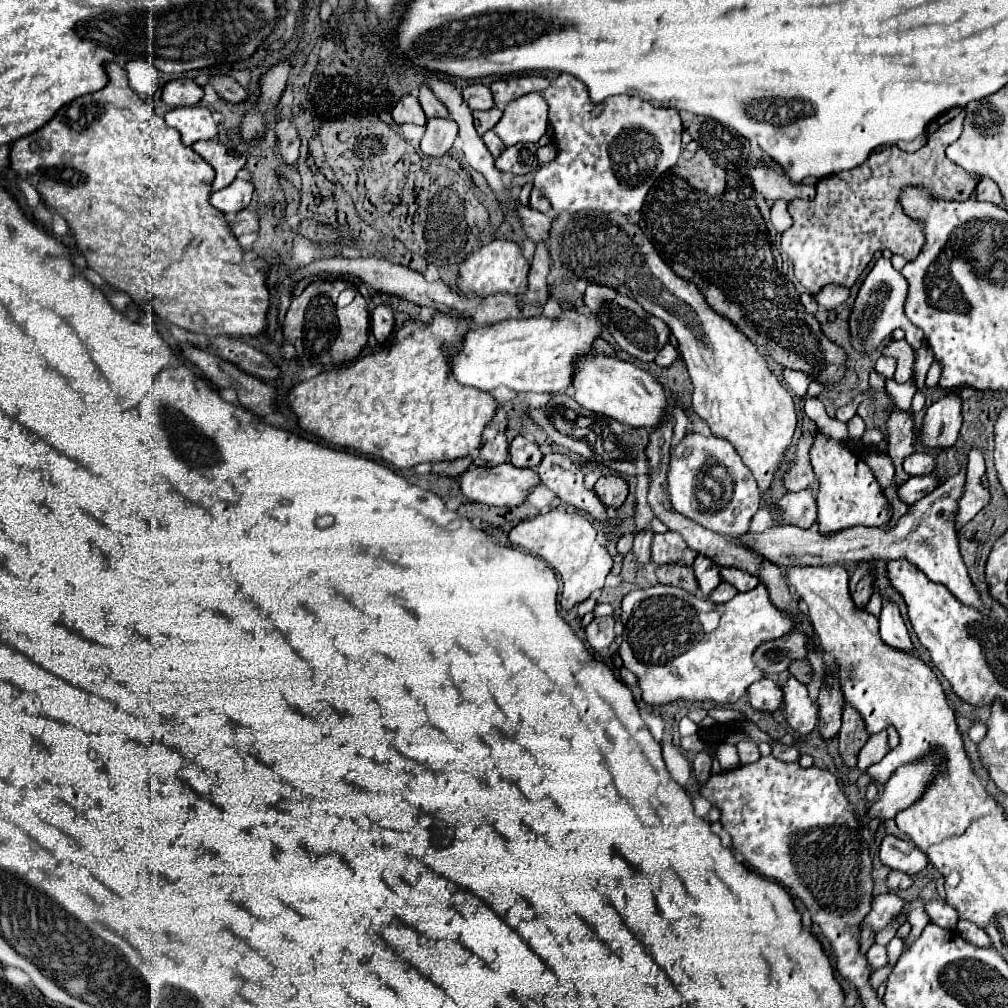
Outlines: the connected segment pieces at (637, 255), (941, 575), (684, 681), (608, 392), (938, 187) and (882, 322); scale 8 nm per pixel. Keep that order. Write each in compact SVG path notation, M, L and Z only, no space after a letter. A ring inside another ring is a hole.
M561 212L549 230L549 252L553 266L565 276L565 278L581 278L585 282L603 284L609 288L615 288L623 296L635 298L649 314L665 320L665 324L671 328L673 336L679 340L679 352L681 358L687 364L689 376L693 380L693 412L699 414L711 428L713 434L727 438L737 448L743 462L753 472L755 480L759 482L761 494L767 496L767 488L773 480L773 472L779 468L785 448L789 446L797 416L793 408L791 394L783 388L783 384L777 380L775 374L767 368L767 362L763 354L757 350L757 346L741 332L737 326L715 312L705 296L701 294L699 286L693 282L683 280L673 272L673 268L659 256L659 252L653 248L649 238L643 234L643 230L629 220L629 216L619 212L579 212L569 214Z
M957 452L959 474L945 480L937 490L915 502L909 512L893 528L849 528L831 536L823 536L815 530L801 530L797 526L771 526L763 534L755 534L753 542L747 542L749 548L769 558L777 566L829 566L829 564L847 564L861 560L897 560L909 558L925 576L937 584L947 586L947 590L965 606L973 606L979 612L985 610L977 588L973 586L969 572L959 554L959 542L955 532L957 500L963 496L967 456Z
M759 582L751 592L737 594L731 602L725 604L715 604L711 600L703 600L697 594L689 594L683 588L677 586L651 586L643 590L629 592L623 598L621 606L621 616L623 616L623 642L619 646L619 656L623 658L623 666L629 668L641 684L643 700L649 706L659 706L659 704L669 704L673 700L691 700L691 702L719 702L719 704L733 704L737 702L743 694L747 694L747 688L763 677L763 672L755 666L753 661L753 652L769 640L781 638L789 634L791 630L797 628L797 622L793 616L781 608L777 608L767 592L767 586ZM679 632L689 632L693 638L681 640L677 638L675 646L675 634Z
M589 354L577 362L575 378L575 400L585 406L591 412L605 414L609 418L615 418L617 422L629 426L629 428L645 428L653 432L657 426L661 426L667 418L667 412L671 408L689 408L681 404L671 392L665 390L665 386L653 378L649 372L637 368L631 362L623 362L615 356L603 356L603 354Z
M951 108L939 114L927 126L927 144L909 154L897 146L887 146L873 152L861 166L845 170L817 182L815 200L789 202L793 226L783 232L781 248L793 260L795 278L811 292L821 292L827 284L853 286L863 274L875 252L891 250L907 260L917 258L923 246L921 226L911 220L899 206L899 188L913 184L929 188L939 200L967 200L971 198L977 178L945 156L945 148L961 136L963 108Z
M879 258L877 264L873 266L873 270L869 272L869 276L865 278L865 282L857 294L855 306L853 306L853 314L849 320L851 346L859 352L871 354L891 336L891 332L895 328L903 328L907 334L907 342L913 346L913 350L919 350L923 346L923 332L907 320L907 316L903 312L905 298L907 298L907 280L901 276L901 272L897 272L891 266L891 262L887 258Z

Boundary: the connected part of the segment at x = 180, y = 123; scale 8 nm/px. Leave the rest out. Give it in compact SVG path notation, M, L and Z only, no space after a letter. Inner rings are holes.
M191 106L191 108L173 108L165 114L167 126L181 132L183 144L193 146L199 140L217 136L217 122L209 108Z

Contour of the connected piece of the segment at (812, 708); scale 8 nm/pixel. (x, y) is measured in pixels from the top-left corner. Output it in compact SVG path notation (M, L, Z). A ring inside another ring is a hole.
M793 676L785 682L783 692L785 692L783 710L789 726L799 734L807 736L817 726L817 720L819 720L817 704L809 698L807 688L801 682L797 682Z

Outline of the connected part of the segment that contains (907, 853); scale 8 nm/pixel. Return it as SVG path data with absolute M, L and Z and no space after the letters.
M885 836L879 848L879 858L891 870L905 874L917 874L927 866L927 856L913 844L897 836Z

